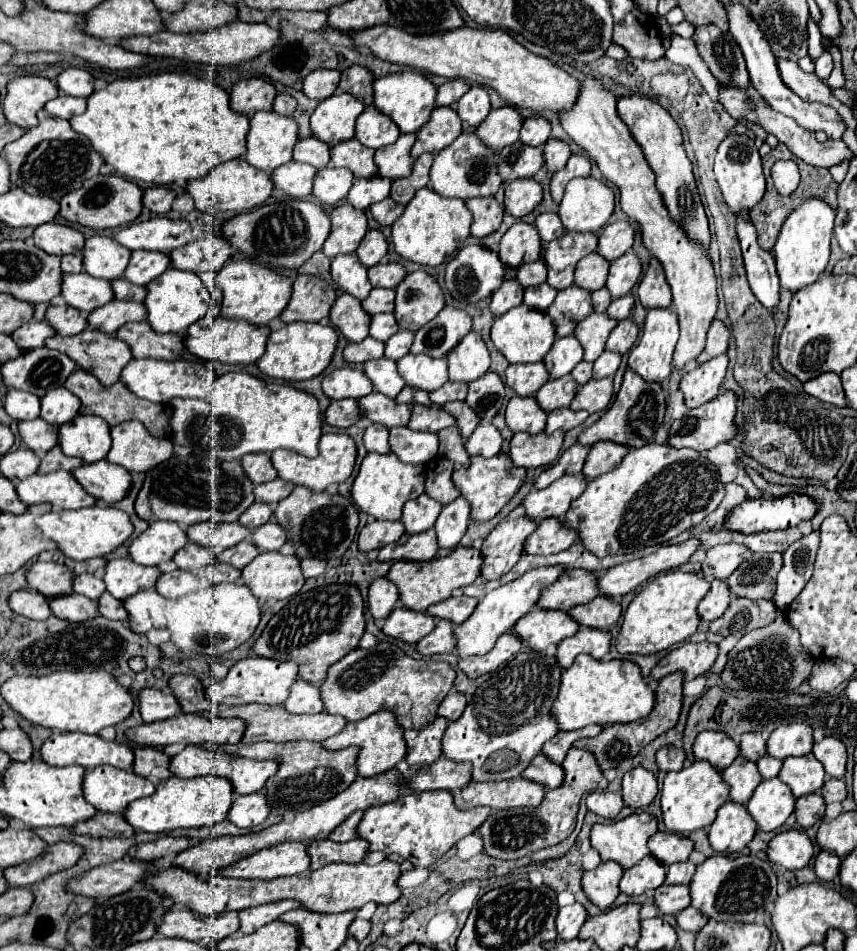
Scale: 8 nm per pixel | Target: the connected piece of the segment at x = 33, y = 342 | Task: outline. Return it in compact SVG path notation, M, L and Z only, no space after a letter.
M30 320L22 328L18 328L12 334L12 338L14 338L14 342L18 342L18 346L22 350L34 350L34 348L42 348L46 338L50 338L54 334L56 334L56 330L48 322Z

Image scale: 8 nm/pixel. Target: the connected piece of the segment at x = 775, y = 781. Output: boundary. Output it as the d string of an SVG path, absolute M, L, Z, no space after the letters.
M770 778L762 780L754 790L752 800L748 802L748 812L760 830L772 832L788 820L788 816L794 812L794 804L796 798L792 790L780 782L780 778Z

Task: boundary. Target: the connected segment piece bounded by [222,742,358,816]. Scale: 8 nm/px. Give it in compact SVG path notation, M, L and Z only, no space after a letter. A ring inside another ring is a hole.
M258 742L258 744L230 744L222 746L224 752L238 754L252 760L278 760L278 772L266 782L266 798L272 814L286 814L298 810L310 810L312 806L326 802L346 790L356 778L356 758L358 748L350 746L338 752L322 750L318 742Z

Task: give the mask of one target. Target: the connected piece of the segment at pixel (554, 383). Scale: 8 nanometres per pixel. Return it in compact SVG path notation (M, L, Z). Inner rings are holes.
M568 374L564 378L558 380L548 380L538 392L536 392L536 400L542 406L542 410L550 412L554 408L562 408L562 406L570 406L574 394L576 394L578 384L574 382L574 378Z

